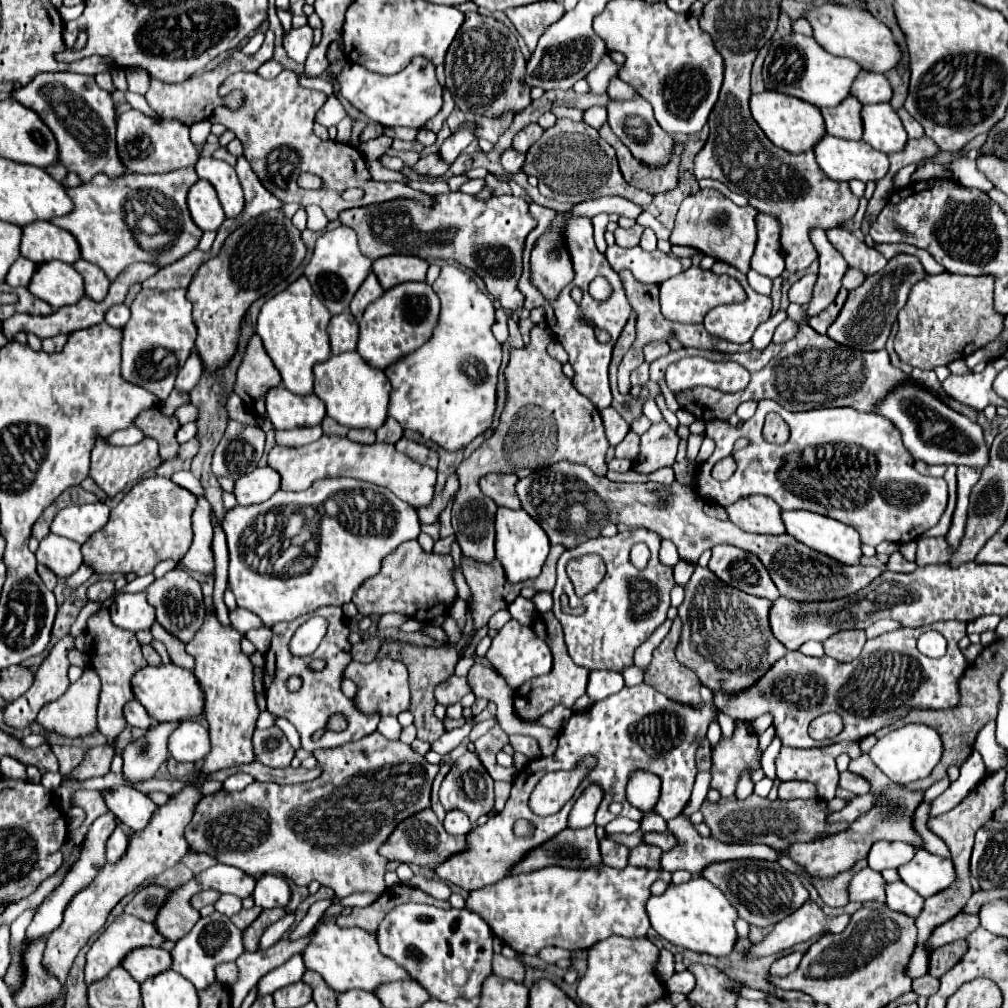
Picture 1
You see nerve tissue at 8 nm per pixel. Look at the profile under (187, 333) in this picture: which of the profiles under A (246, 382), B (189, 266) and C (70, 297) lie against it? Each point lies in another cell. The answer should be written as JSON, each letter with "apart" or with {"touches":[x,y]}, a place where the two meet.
{"A":"apart","B":{"touches":[163,289]},"C":"apart"}

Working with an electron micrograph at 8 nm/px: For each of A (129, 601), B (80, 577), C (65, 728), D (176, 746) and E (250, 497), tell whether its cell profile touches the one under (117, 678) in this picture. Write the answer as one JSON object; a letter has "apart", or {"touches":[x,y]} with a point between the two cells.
{"A":{"touches":[118,626]},"B":"apart","C":{"touches":[99,693]},"D":"apart","E":"apart"}

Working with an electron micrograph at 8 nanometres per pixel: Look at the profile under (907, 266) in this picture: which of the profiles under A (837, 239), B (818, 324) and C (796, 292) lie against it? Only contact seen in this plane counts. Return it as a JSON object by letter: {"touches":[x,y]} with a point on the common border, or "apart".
{"A":{"touches":[879,272]},"B":{"touches":[838,313]},"C":"apart"}

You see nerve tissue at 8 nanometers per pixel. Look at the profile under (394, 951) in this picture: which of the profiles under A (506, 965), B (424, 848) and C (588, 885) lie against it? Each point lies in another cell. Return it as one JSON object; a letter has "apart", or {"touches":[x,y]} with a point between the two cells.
{"A":{"touches":[491,963]},"B":"apart","C":{"touches":[482,918]}}

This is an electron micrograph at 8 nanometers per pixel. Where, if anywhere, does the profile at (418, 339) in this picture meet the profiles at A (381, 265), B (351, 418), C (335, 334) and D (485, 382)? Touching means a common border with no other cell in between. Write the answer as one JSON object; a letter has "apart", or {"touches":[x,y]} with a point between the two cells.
{"A":{"touches":[404,282]},"B":{"touches":[367,362]},"C":{"touches":[357,335]},"D":{"touches":[431,333]}}

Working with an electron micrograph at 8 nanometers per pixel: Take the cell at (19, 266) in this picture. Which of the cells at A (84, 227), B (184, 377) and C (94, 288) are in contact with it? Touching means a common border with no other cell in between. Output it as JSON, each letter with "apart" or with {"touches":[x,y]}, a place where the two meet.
{"A":"apart","B":"apart","C":"apart"}

